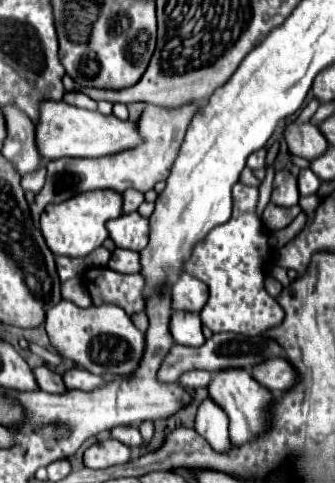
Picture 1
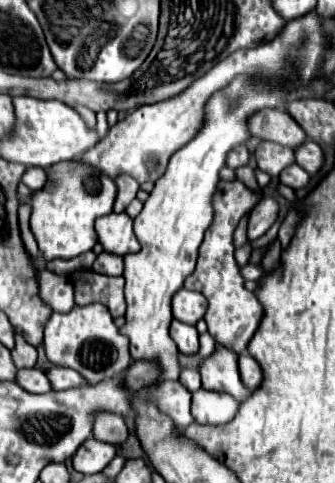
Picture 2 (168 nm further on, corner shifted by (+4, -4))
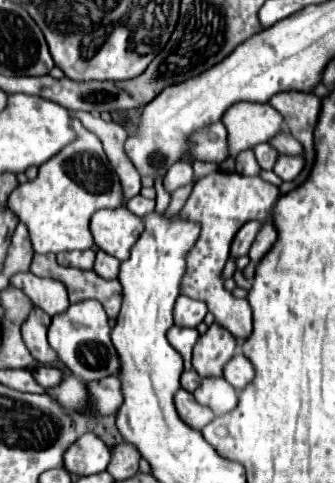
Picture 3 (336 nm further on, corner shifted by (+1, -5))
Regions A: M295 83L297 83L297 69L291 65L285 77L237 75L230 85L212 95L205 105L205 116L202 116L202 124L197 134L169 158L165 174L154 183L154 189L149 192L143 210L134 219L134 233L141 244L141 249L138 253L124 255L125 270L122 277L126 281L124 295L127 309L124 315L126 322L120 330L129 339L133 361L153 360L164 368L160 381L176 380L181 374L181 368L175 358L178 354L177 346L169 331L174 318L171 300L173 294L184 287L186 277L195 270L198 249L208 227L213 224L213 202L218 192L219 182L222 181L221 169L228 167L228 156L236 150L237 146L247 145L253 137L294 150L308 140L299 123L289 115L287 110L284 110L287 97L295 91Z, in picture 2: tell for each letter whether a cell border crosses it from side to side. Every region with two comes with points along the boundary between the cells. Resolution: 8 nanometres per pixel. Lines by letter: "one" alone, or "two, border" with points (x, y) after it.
A: two, border (283, 108), (262, 109), (256, 113), (248, 123), (253, 136)

